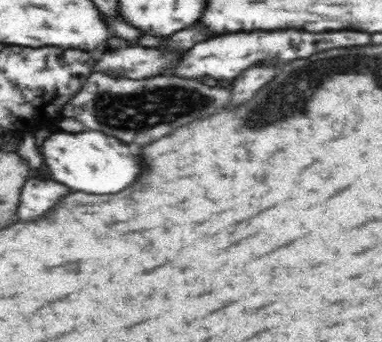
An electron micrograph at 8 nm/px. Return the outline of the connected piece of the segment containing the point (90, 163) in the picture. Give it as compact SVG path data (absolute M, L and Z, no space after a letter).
M60 125L58 131L46 135L35 145L42 165L50 169L52 180L64 184L68 189L82 189L86 193L110 193L122 189L130 177L134 177L134 155L128 151L119 139L101 131L64 130Z

